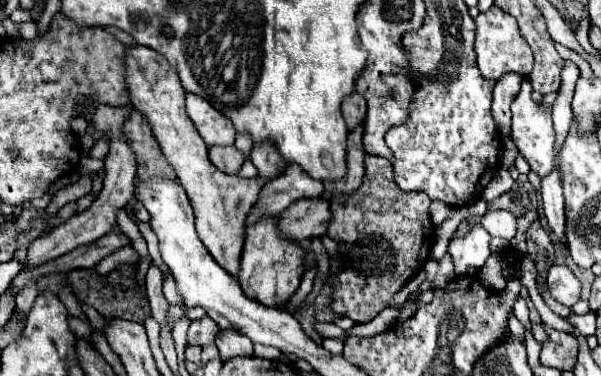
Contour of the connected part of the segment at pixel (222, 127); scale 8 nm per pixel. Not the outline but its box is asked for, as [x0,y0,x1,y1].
[186,93,236,147]

